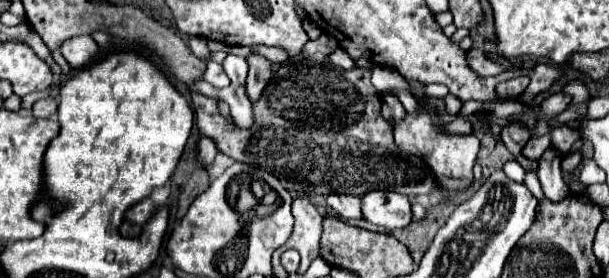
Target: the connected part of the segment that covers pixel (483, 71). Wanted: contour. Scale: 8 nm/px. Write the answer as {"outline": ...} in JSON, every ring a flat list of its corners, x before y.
{"outline":[[471,48,467,50,467,62,469,62,469,68,479,74,479,76,495,76,495,74,501,74,505,68,501,64,495,64,491,62,483,50,479,48]]}

